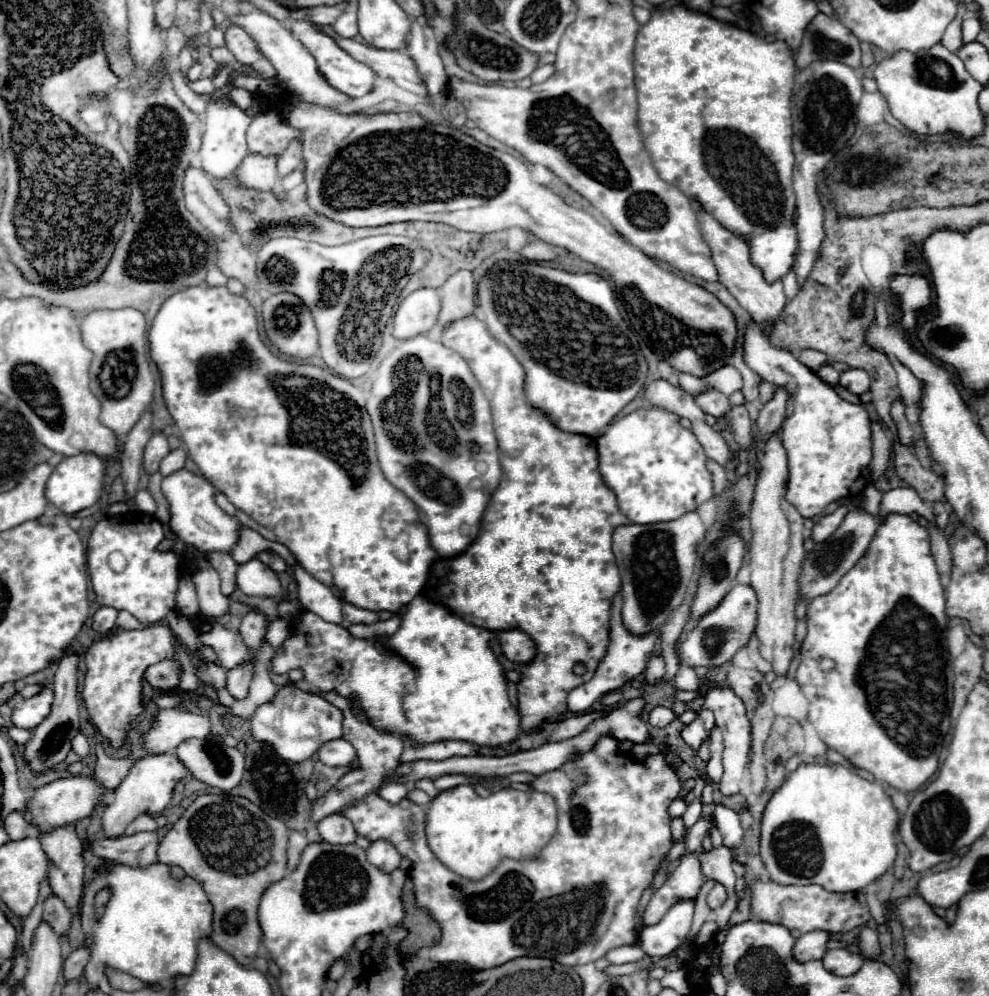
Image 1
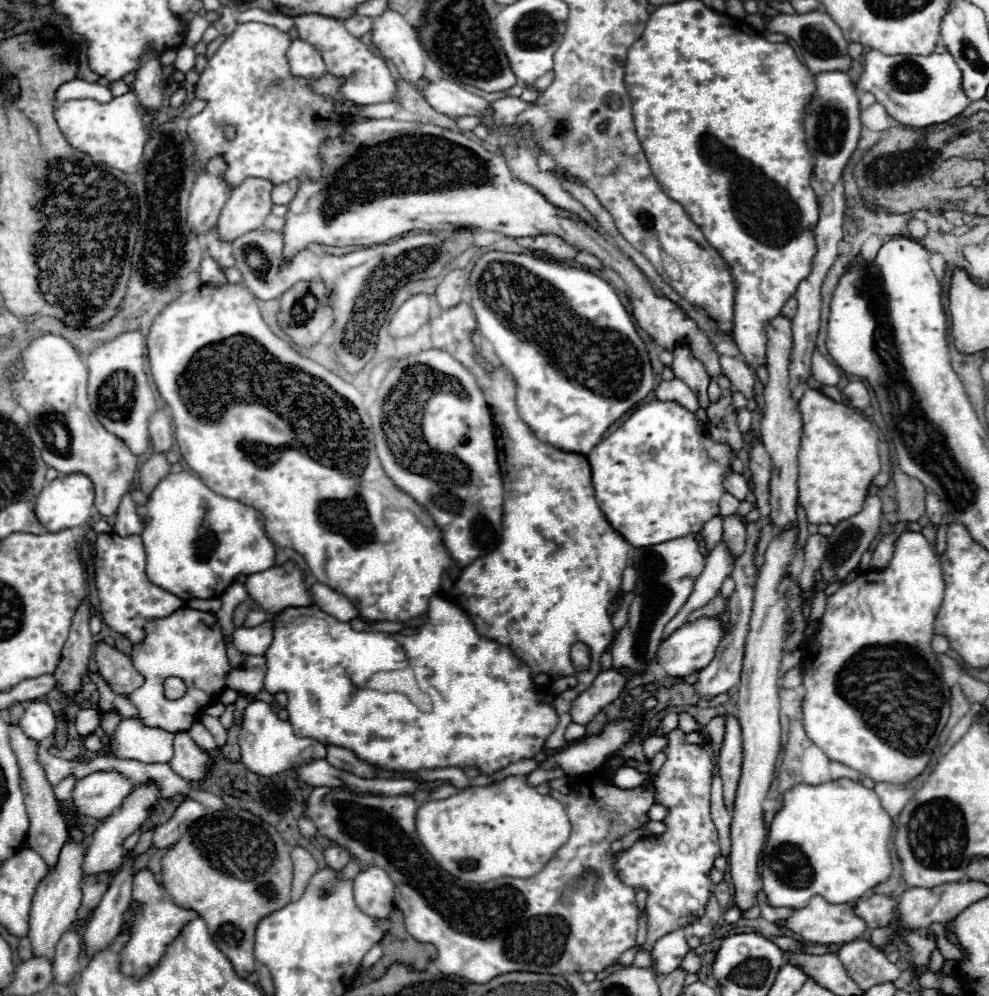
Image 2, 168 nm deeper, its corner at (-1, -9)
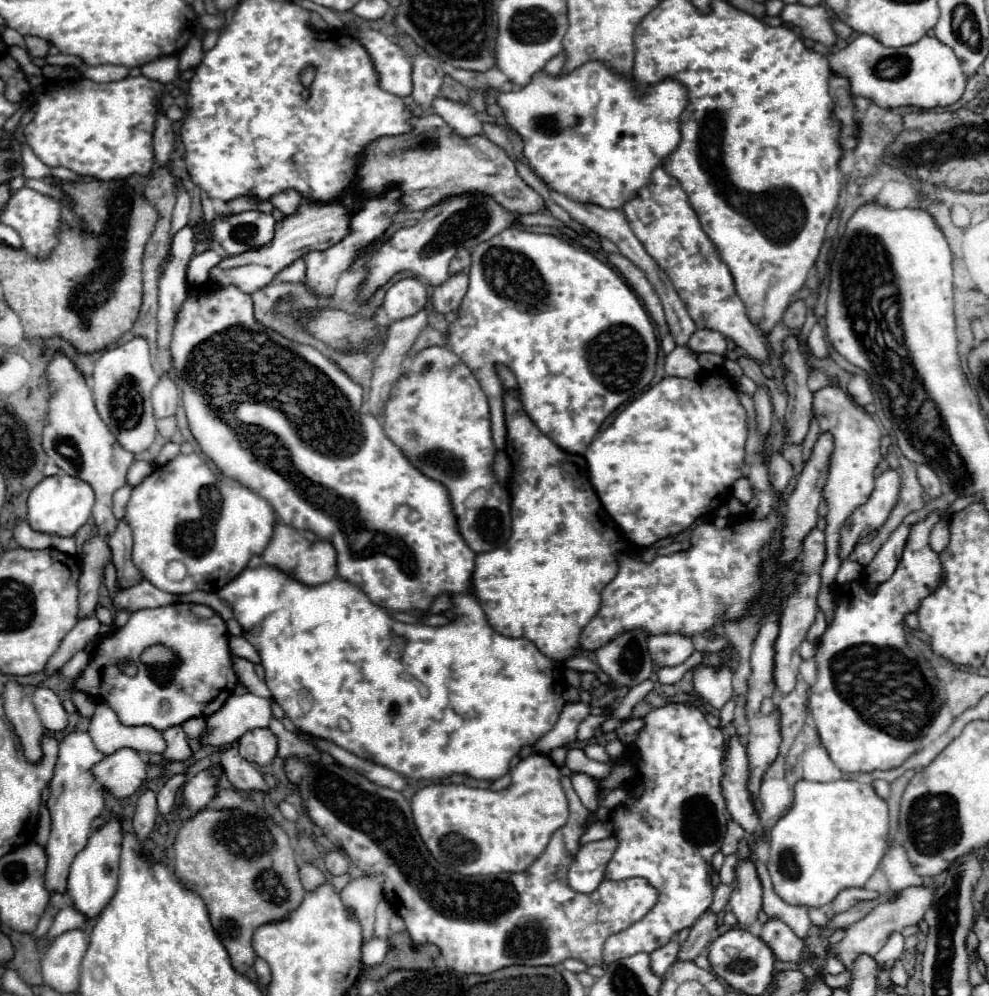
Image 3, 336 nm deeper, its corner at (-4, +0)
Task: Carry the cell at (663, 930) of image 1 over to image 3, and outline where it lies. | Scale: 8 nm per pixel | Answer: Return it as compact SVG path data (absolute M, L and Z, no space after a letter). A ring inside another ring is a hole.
M669 941L667 945L655 949L651 953L651 971L659 977L665 975L665 971L675 963L677 953L679 953L679 943L675 943L675 941Z

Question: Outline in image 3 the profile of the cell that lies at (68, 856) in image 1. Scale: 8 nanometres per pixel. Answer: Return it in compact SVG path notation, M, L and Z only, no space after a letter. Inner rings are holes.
M9 681L3 691L3 705L5 705L7 719L15 725L15 731L21 739L27 759L39 761L39 757L41 757L39 737L43 737L45 729L37 717L37 711L33 707L33 701L27 695L25 687L15 681Z

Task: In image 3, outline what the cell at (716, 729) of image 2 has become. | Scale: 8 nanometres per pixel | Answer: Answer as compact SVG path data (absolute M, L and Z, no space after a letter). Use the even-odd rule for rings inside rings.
M699 665L693 669L693 691L715 709L721 709L733 695L731 667Z

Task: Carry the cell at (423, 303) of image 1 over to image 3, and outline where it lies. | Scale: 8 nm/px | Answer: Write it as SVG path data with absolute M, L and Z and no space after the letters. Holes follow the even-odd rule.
M401 279L397 281L383 299L383 309L387 311L391 321L411 317L415 309L423 309L427 305L427 291L419 279Z

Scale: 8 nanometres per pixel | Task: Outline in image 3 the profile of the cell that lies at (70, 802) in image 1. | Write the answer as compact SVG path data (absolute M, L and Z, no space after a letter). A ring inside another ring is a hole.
M119 749L95 765L95 777L113 797L129 797L147 777L147 759L135 749Z

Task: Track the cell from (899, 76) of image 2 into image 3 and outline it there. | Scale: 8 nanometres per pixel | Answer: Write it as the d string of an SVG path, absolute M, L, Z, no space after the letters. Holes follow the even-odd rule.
M857 35L847 47L831 55L833 75L845 77L851 83L853 97L865 97L879 107L949 107L957 103L965 91L965 73L955 53L931 35L907 47L885 47L871 35Z

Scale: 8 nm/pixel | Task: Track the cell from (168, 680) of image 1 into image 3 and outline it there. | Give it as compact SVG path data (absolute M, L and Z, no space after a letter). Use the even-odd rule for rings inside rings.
M183 605L135 611L123 627L99 639L91 651L89 665L73 679L71 687L109 703L119 721L131 727L149 725L163 731L191 717L209 717L219 711L233 693L233 681L235 687L239 683L229 653L225 621L211 607L193 611L179 607ZM123 663L135 665L137 675L127 675L121 669Z

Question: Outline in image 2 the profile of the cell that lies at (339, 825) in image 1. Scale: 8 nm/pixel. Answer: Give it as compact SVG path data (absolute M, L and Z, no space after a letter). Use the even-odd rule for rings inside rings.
M332 844L324 850L324 858L326 858L326 864L332 866L334 870L342 870L348 860L350 860L350 850L344 848L344 846L338 846L338 844Z

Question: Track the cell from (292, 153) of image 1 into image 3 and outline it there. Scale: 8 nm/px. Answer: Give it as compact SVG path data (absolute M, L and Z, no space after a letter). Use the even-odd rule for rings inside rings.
M289 189L289 191L283 191L283 193L279 193L279 195L275 195L273 199L271 199L271 203L281 211L281 213L285 213L285 215L293 215L295 211L297 211L297 207L301 205L301 195L297 193L297 191L293 191L293 189Z

